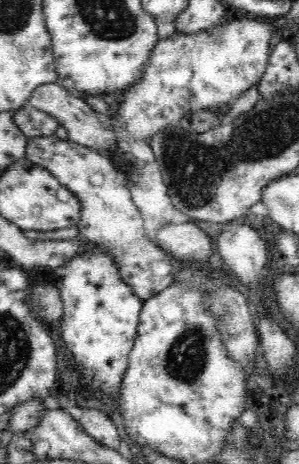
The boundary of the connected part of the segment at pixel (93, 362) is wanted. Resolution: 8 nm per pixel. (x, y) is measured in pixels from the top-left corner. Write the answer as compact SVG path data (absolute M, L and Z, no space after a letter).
M88 249L65 265L49 269L46 279L60 291L64 303L62 339L84 369L89 391L101 391L118 402L143 301L119 277L113 255L99 249Z

